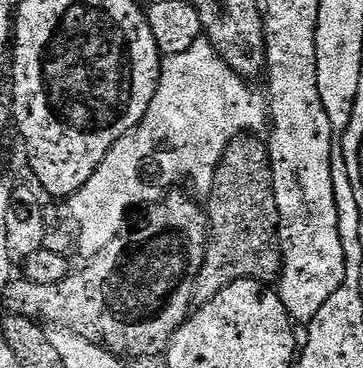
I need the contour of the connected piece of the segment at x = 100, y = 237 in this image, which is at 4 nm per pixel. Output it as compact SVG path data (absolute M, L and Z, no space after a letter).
M200 38L185 54L166 57L159 69L159 85L153 94L153 102L145 114L145 118L131 132L126 132L105 154L101 166L77 190L74 196L70 197L69 209L77 220L79 227L79 241L77 252L83 258L90 258L113 238L117 238L119 232L124 231L123 215L130 208L138 204L150 206L162 200L168 191L176 186L183 186L188 180L191 184L203 190L210 189L217 166L225 154L231 140L237 139L244 134L254 133L255 128L264 127L265 124L265 100L262 95L247 89L248 81L236 74L221 57L216 54L214 48L207 43L206 39Z

